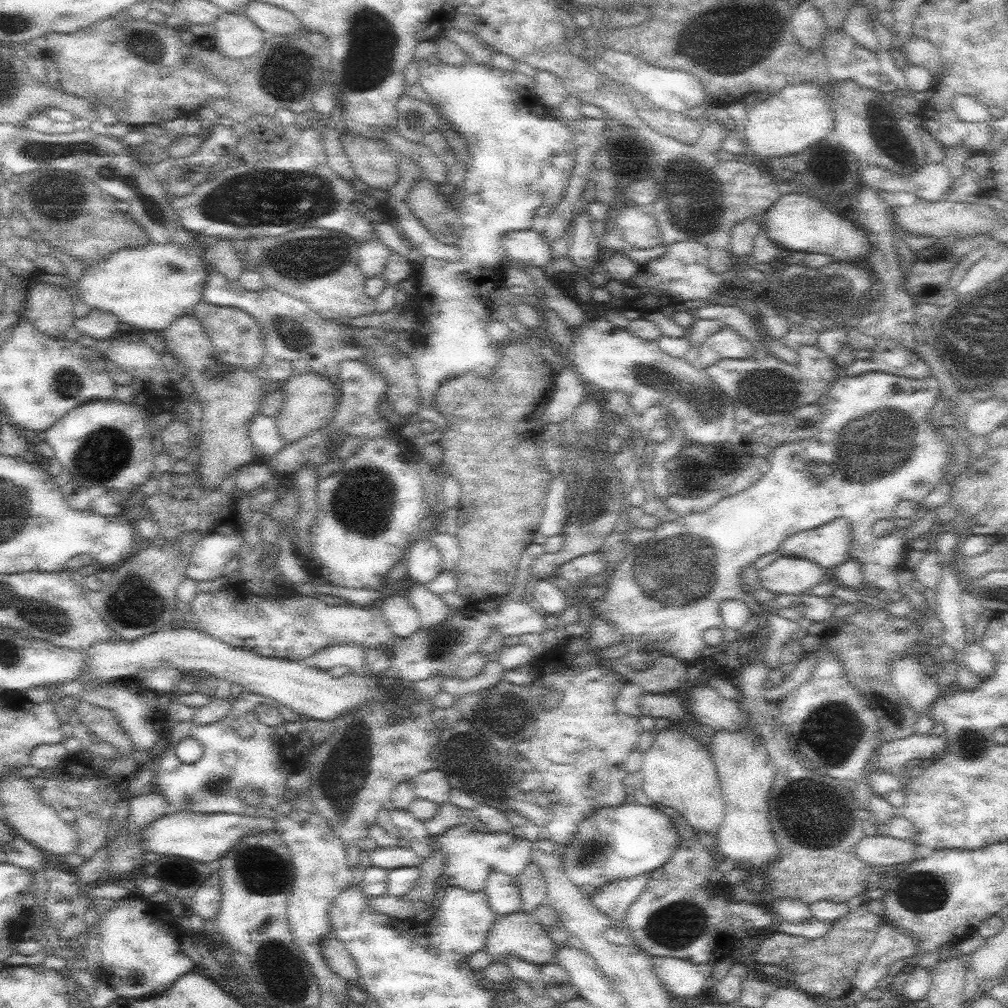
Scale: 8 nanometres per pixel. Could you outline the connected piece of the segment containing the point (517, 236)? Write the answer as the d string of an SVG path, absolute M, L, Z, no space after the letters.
M534 228L510 232L503 238L503 247L513 261L544 267L554 259L551 241Z

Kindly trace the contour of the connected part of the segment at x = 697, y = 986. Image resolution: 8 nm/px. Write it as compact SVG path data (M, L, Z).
M672 956L652 957L654 970L674 998L703 994L703 986L712 974L712 963L692 964Z

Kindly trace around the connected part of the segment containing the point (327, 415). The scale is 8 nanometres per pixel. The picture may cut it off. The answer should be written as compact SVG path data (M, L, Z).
M311 370L292 375L285 389L284 406L280 409L280 416L276 416L276 419L278 420L280 435L287 445L308 437L308 434L316 430L324 429L330 420L336 416L341 387L338 387L333 380L331 382L329 378L320 376Z

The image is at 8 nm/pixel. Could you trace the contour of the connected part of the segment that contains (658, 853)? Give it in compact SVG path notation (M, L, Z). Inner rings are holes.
M638 802L603 806L579 824L571 842L561 846L562 868L566 878L592 898L604 884L658 870L672 858L679 844L678 829L662 810Z

